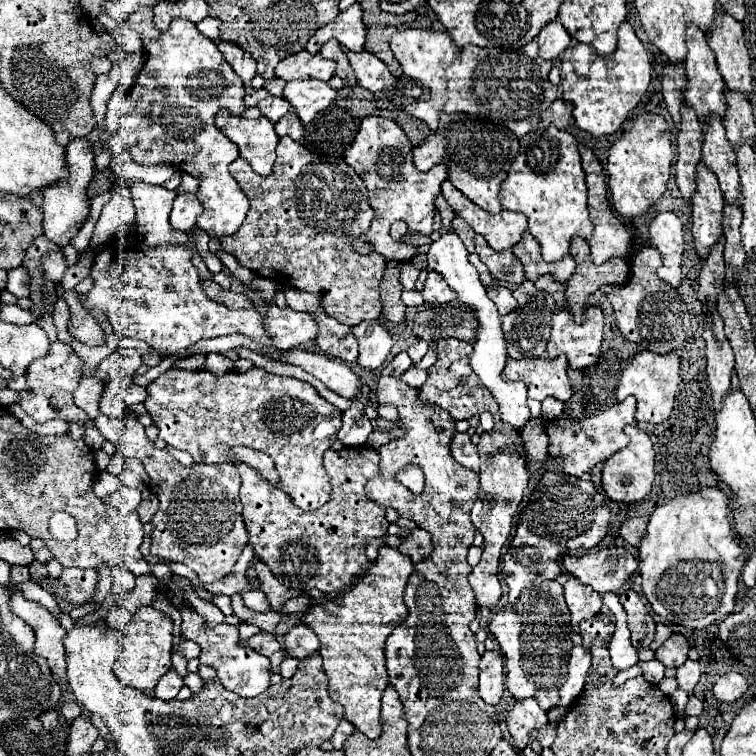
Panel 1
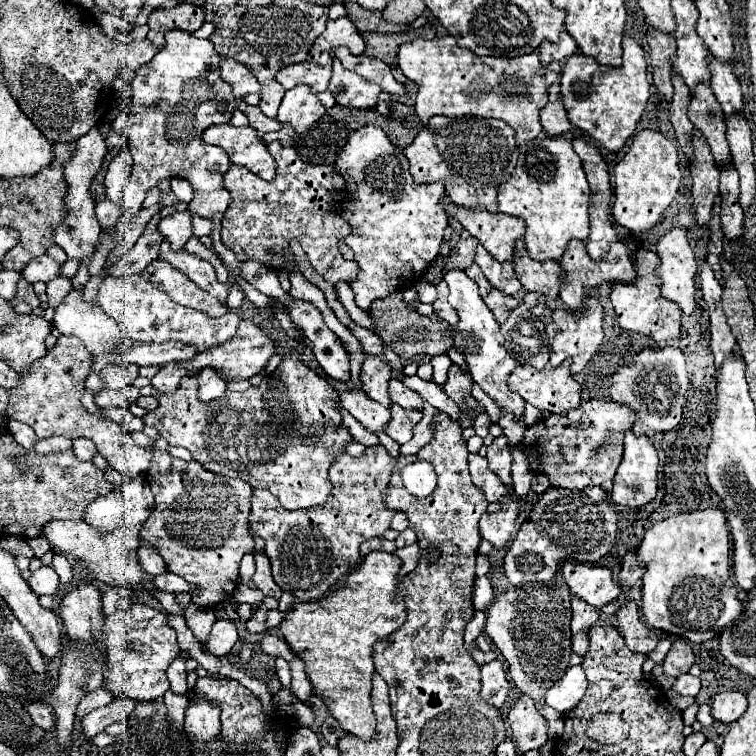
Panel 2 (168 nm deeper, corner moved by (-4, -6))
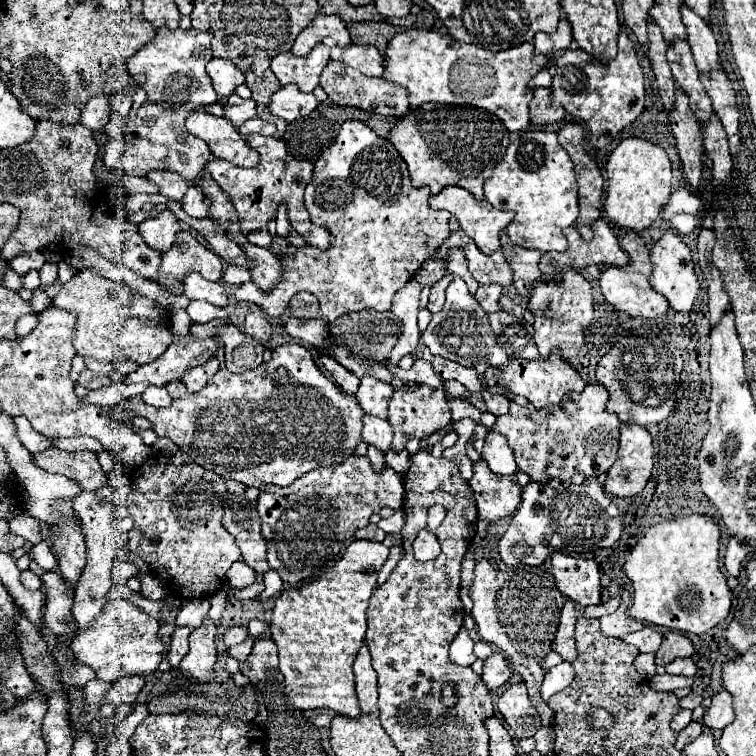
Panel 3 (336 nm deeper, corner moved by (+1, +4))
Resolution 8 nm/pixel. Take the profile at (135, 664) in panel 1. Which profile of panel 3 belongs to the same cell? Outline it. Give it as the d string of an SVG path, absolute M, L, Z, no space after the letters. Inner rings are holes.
M112 600L100 610L96 620L88 628L78 632L78 636L72 640L70 648L80 662L84 662L96 670L100 680L116 682L116 680L120 680L124 676L132 676L132 674L146 676L146 674L156 672L156 668L162 660L164 644L158 638L158 628L160 628L158 620L148 616L146 612L142 612L132 602Z

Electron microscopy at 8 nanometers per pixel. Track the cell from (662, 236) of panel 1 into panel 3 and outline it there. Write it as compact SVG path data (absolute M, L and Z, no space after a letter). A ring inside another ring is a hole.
M668 230L654 244L650 260L652 260L652 276L650 276L652 288L668 298L669 305L673 310L690 312L698 295L698 278L696 278L690 248L678 238L676 230Z

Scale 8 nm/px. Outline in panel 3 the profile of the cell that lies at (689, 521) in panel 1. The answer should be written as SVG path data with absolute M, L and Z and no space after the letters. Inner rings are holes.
M694 514L648 528L622 568L634 588L628 616L686 634L704 634L720 624L730 612L732 592L720 572L718 548L720 530L710 516Z

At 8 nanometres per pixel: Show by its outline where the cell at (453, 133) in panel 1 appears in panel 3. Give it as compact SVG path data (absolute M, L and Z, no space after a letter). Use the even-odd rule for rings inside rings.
M426 102L402 116L390 130L388 140L406 160L416 188L428 186L432 194L438 194L446 186L462 186L476 200L482 200L484 180L492 176L494 166L506 154L508 130L482 108Z

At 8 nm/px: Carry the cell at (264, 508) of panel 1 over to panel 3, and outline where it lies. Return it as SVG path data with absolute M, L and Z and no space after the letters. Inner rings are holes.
M352 456L344 464L332 468L316 468L304 474L300 480L294 480L294 484L286 488L272 484L264 486L258 496L256 508L262 520L262 536L268 544L270 568L274 568L288 586L296 586L304 580L316 580L320 574L336 564L336 560L344 554L346 546L354 540L354 532L368 526L372 514L380 512L382 506L390 506L394 510L402 508L402 492L402 476L398 476L392 468L376 474L366 456Z

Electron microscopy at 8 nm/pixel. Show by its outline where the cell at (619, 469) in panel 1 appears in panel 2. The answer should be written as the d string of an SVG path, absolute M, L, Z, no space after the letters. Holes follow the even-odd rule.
M627 430L625 432L625 452L623 452L623 460L613 480L611 500L627 508L641 508L649 504L657 494L657 464L659 464L659 458L657 458L657 450L651 444L651 440L647 436L635 436L631 430Z

